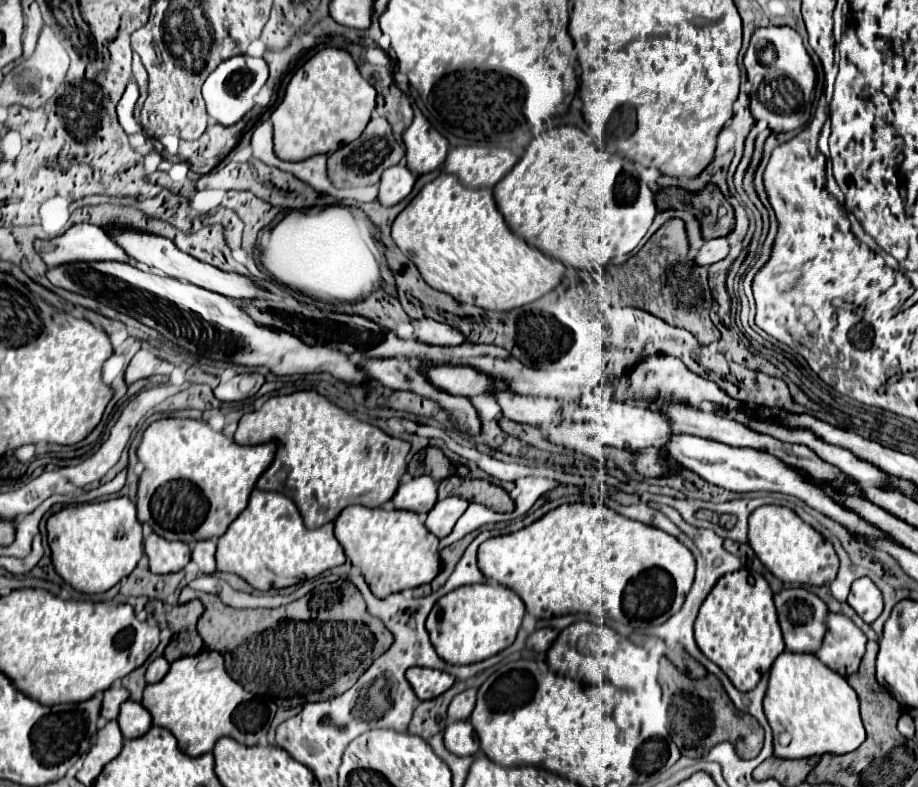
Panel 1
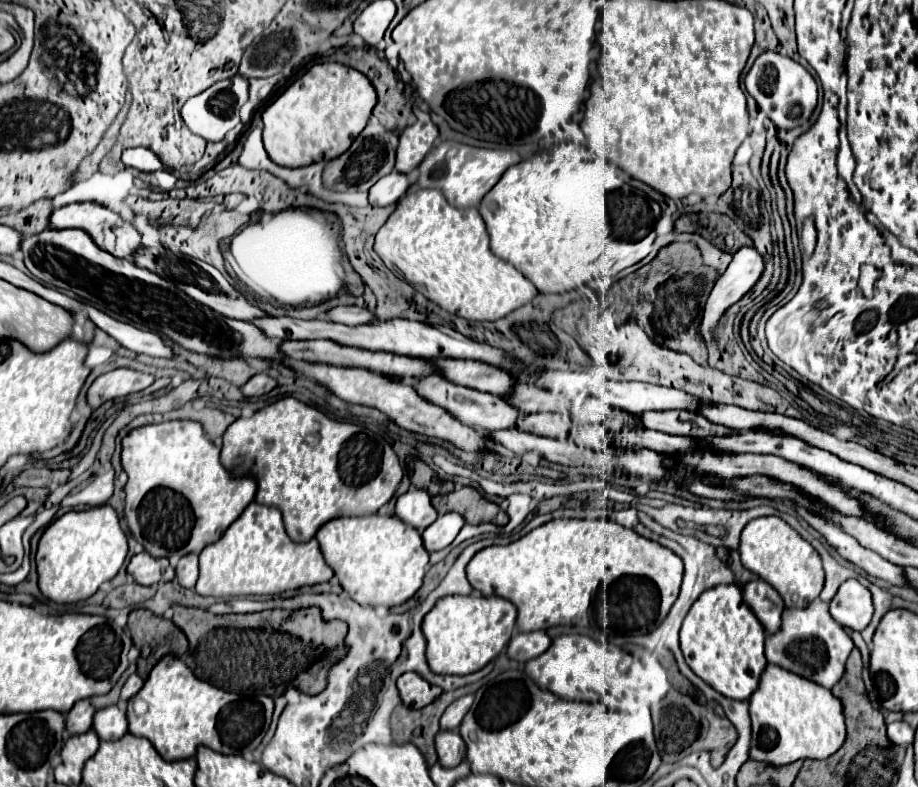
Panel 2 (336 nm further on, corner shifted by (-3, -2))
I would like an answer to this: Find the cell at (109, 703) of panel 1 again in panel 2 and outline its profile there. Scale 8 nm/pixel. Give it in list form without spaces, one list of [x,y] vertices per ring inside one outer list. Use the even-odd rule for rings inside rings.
[[[80,700],[74,704],[74,708],[66,714],[66,732],[68,734],[84,734],[92,728],[96,708],[90,704],[90,700]]]

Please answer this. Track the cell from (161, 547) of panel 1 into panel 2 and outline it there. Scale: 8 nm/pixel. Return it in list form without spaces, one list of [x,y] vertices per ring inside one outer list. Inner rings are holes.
[[[146,552],[132,556],[132,560],[128,564],[128,574],[132,574],[134,580],[138,580],[138,584],[144,584],[144,586],[168,582],[176,576],[168,558],[154,558]]]

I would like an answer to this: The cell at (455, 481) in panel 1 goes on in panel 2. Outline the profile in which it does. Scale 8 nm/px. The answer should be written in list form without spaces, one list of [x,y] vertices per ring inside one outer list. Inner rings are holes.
[[[464,486],[460,490],[454,490],[446,496],[438,496],[438,512],[458,512],[466,518],[470,524],[482,524],[482,522],[494,522],[498,526],[508,524],[508,514],[494,502],[488,502],[478,494],[478,490]]]

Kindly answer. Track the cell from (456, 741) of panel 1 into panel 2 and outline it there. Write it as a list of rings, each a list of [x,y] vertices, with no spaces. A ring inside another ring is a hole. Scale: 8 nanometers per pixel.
[[[440,730],[436,736],[436,752],[440,764],[454,768],[466,758],[466,742],[458,730]]]

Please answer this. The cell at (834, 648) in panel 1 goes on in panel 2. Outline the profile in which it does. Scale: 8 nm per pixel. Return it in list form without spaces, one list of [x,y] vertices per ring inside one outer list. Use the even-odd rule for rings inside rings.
[[[820,598],[808,604],[806,608],[786,608],[782,618],[782,628],[778,634],[766,636],[766,658],[772,664],[778,664],[794,674],[800,674],[824,688],[832,688],[844,674],[846,660],[854,648],[852,638],[838,626],[830,612],[828,604]]]

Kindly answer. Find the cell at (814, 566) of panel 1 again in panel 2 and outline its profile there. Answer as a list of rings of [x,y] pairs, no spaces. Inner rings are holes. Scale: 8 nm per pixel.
[[[762,516],[750,520],[742,530],[738,552],[744,568],[758,574],[764,582],[776,588],[784,598],[786,608],[804,608],[806,604],[816,600],[824,588],[820,554],[788,522],[778,516]]]

